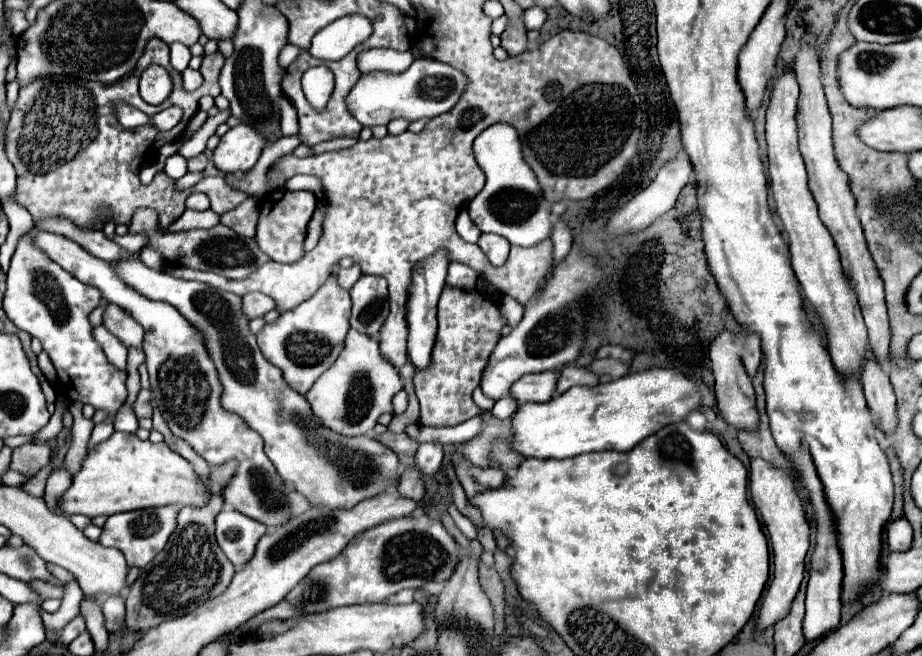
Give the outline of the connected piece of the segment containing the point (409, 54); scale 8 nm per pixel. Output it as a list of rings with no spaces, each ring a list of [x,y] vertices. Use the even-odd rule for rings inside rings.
[[[375,48],[375,50],[365,50],[357,56],[357,68],[361,74],[373,72],[373,70],[385,70],[385,72],[403,72],[411,66],[415,60],[413,50],[387,50],[387,48]]]

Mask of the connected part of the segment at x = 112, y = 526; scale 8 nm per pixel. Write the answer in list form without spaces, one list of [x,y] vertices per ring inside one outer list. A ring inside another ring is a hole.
[[[173,504],[173,506],[145,508],[145,510],[137,510],[137,512],[113,514],[107,518],[107,522],[103,526],[103,532],[99,536],[99,544],[113,546],[113,548],[121,550],[125,554],[129,566],[145,568],[163,550],[169,536],[173,534],[173,530],[177,526],[177,512],[179,512],[179,508]]]

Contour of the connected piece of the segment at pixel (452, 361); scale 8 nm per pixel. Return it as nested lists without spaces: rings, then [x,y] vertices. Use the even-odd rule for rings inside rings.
[[[443,288],[441,300],[439,300],[439,332],[437,332],[437,346],[433,348],[433,356],[431,356],[431,364],[429,368],[425,368],[423,372],[419,372],[419,380],[415,382],[415,392],[421,404],[421,424],[423,426],[457,426],[473,416],[481,414],[481,408],[475,406],[471,394],[473,390],[479,386],[481,380],[481,372],[497,344],[497,340],[501,338],[501,328],[505,326],[505,320],[501,316],[499,306],[495,306],[493,302],[485,300],[481,294],[477,292],[465,292],[465,290],[457,290],[457,288]]]

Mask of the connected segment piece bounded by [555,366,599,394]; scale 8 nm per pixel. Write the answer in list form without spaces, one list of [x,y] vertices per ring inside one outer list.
[[[565,366],[559,374],[555,390],[557,390],[557,394],[563,394],[565,390],[569,390],[573,386],[597,386],[597,384],[599,384],[599,378],[593,376],[589,370]]]

